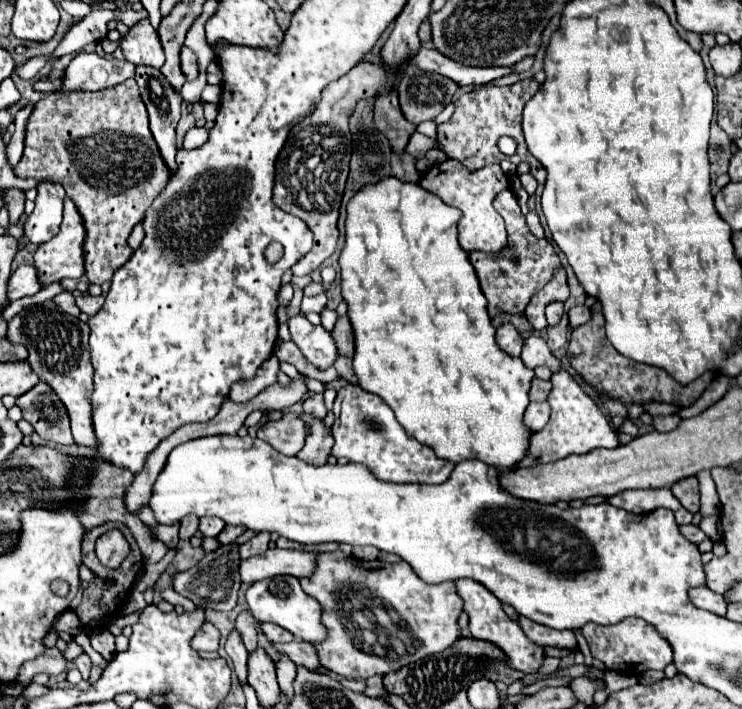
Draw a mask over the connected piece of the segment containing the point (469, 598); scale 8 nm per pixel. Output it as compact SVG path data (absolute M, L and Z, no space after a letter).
M458 580L456 588L458 588L458 594L464 600L464 610L470 616L470 632L472 632L472 636L478 638L478 640L492 642L494 646L498 646L506 654L506 658L510 662L510 668L520 670L524 674L536 674L538 668L542 666L542 660L544 660L544 648L526 638L526 634L522 632L520 624L512 622L506 616L506 612L502 610L502 602L490 590L482 588L482 584L474 584L474 580Z

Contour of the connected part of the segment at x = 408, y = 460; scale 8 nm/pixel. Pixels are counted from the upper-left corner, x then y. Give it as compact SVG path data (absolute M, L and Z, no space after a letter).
M346 384L338 390L332 410L336 414L336 422L332 426L332 434L336 440L336 444L332 448L332 456L348 458L350 462L360 462L360 464L368 466L374 476L378 476L386 482L442 484L450 478L454 466L448 460L438 460L438 456L434 456L434 452L430 452L430 448L426 448L424 444L418 444L418 440L410 440L410 436L406 436L406 432L402 432L402 426L398 424L398 420L394 420L394 412L390 412L390 408L386 408L386 404L382 404L382 400L378 400L378 396L370 396L370 392L364 392L360 386Z

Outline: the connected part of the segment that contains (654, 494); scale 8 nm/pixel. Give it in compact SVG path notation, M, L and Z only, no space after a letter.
M668 488L660 490L626 490L614 498L610 498L610 504L628 510L632 514L646 514L660 506L670 508L674 512L676 522L680 525L690 524L694 514L686 510Z

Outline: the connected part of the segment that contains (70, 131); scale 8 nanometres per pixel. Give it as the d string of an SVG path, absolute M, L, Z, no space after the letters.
M130 78L114 88L98 90L98 92L62 92L62 94L46 94L34 108L28 124L26 124L26 148L24 156L14 168L18 178L38 178L60 182L78 206L84 224L86 224L86 242L84 242L84 258L86 258L86 278L90 284L110 282L114 272L122 268L134 250L128 246L128 236L132 228L142 222L146 210L154 202L154 198L168 184L166 164L162 164L162 156L158 156L158 146L150 136L146 106L140 98L136 80Z

